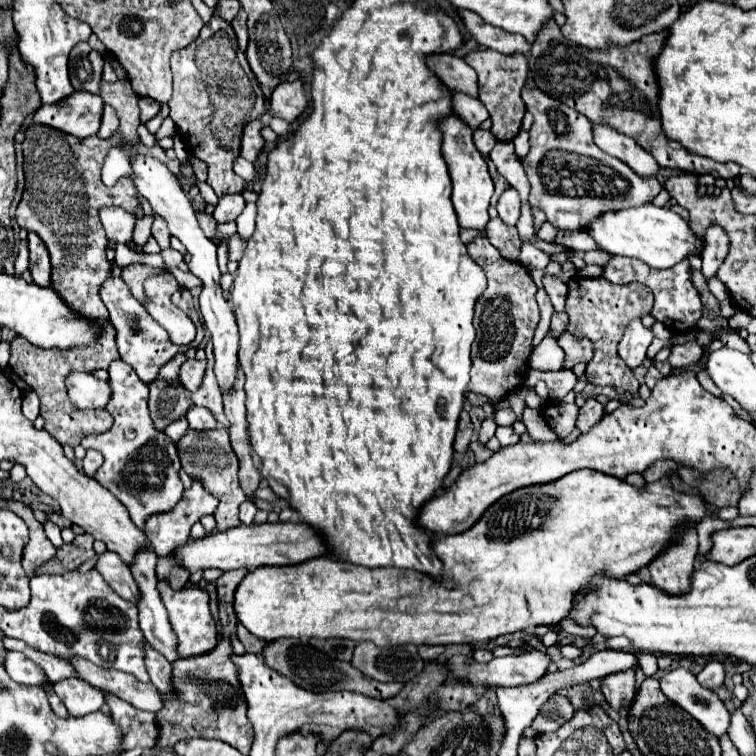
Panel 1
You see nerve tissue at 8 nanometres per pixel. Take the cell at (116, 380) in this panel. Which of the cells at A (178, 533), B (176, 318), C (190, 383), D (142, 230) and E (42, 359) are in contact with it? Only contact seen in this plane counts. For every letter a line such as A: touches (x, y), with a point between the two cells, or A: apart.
A: touches (162, 512)
B: apart
C: apart
D: apart
E: touches (87, 435)

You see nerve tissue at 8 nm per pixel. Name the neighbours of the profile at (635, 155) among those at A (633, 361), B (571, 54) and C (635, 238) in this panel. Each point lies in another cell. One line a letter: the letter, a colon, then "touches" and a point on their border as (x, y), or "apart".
A: apart
B: touches (632, 139)
C: apart

